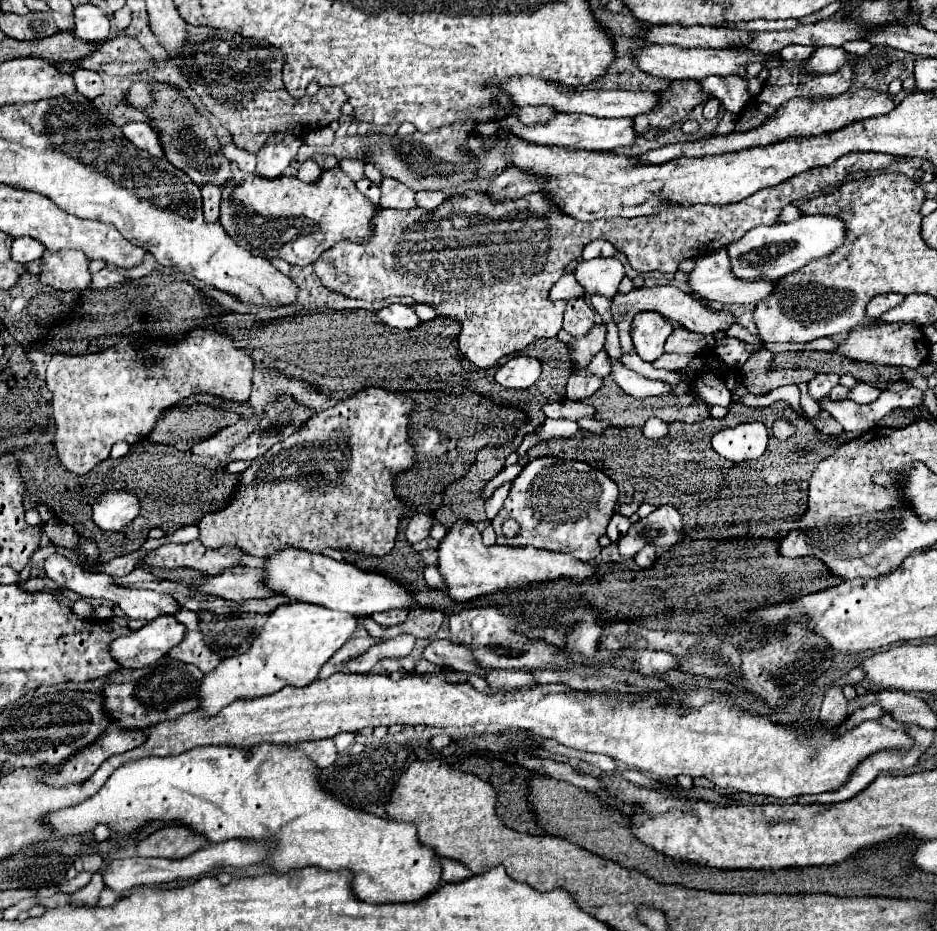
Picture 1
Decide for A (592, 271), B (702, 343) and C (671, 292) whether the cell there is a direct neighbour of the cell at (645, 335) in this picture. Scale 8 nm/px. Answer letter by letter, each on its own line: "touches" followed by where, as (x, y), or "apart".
A: apart
B: touches (667, 338)
C: touches (643, 311)

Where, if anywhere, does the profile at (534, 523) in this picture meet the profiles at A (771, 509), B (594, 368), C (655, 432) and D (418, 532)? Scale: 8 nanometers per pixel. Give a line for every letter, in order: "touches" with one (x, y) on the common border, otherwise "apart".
A: touches (566, 458)
B: apart
C: apart
D: apart

